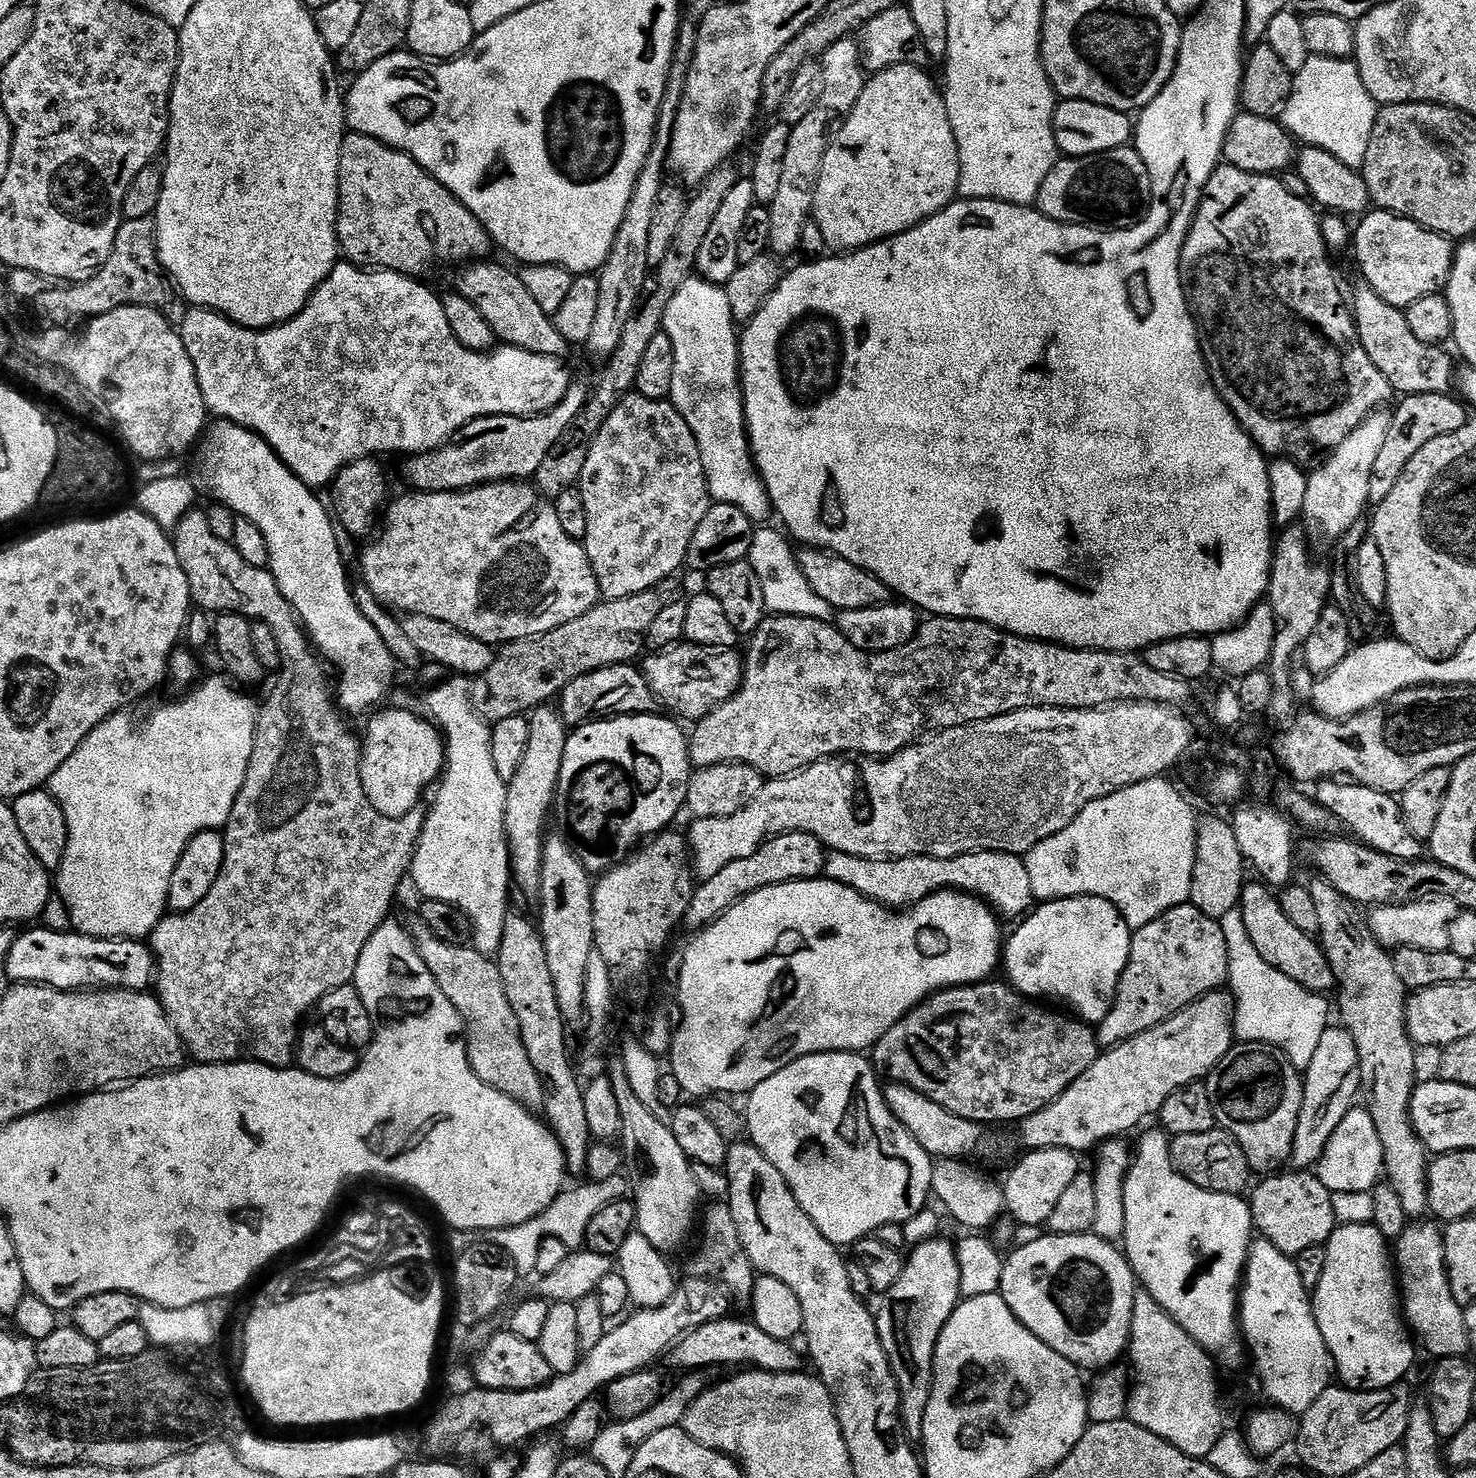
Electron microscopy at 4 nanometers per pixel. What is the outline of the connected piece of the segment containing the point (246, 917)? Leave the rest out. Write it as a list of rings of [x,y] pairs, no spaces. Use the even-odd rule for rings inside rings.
[[[200,510],[185,514],[180,525],[174,529],[174,543],[178,562],[182,570],[186,570],[186,578],[190,582],[192,598],[197,609],[208,614],[237,612],[240,616],[246,616],[249,620],[265,624],[270,626],[270,630],[274,630],[274,638],[281,652],[278,672],[280,677],[277,678],[268,701],[265,704],[261,703],[258,708],[256,737],[254,750],[250,754],[250,766],[246,770],[242,790],[234,802],[232,813],[222,832],[224,861],[222,870],[218,874],[218,882],[210,886],[210,894],[206,894],[206,898],[202,898],[202,902],[198,902],[194,910],[165,915],[150,937],[150,947],[156,962],[154,992],[164,1008],[164,1015],[174,1026],[174,1030],[178,1030],[185,1049],[190,1053],[193,1061],[201,1064],[234,1064],[238,1060],[255,1060],[257,1064],[268,1064],[272,1068],[286,1068],[293,1063],[298,1052],[298,1037],[302,1032],[300,1019],[311,1008],[313,1011],[326,993],[355,981],[358,958],[366,942],[370,942],[372,935],[379,930],[381,924],[385,923],[387,916],[384,915],[391,910],[392,899],[395,898],[400,883],[409,875],[412,855],[416,852],[416,843],[420,840],[422,820],[416,814],[405,816],[403,820],[387,820],[382,818],[382,814],[378,814],[378,810],[374,810],[374,806],[366,798],[366,790],[362,790],[360,777],[361,745],[357,737],[355,740],[346,730],[345,724],[340,721],[341,713],[334,703],[334,692],[330,684],[328,688],[328,676],[324,673],[325,661],[310,647],[310,641],[296,618],[296,611],[278,590],[278,582],[271,571],[268,568],[250,566],[242,559],[242,554],[238,554],[233,544],[214,538],[214,534],[210,534],[210,526],[206,522],[204,512]],[[384,836],[392,836],[392,844],[388,844]]]

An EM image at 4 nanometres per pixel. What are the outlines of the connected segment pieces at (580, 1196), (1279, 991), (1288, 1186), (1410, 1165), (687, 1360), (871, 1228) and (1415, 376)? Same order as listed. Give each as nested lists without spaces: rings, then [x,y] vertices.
[[[623,1175],[615,1176],[603,1182],[584,1182],[581,1188],[569,1187],[561,1192],[543,1216],[536,1217],[531,1224],[520,1228],[504,1228],[498,1234],[498,1243],[514,1262],[521,1277],[533,1275],[538,1262],[538,1250],[546,1238],[562,1242],[569,1250],[580,1250],[585,1247],[584,1235],[590,1226],[590,1220],[604,1208],[619,1204],[630,1192],[630,1184]]]
[[[1237,908],[1224,915],[1220,920],[1220,929],[1223,937],[1226,938],[1226,950],[1228,960],[1228,988],[1234,1001],[1233,1011],[1233,1035],[1239,1043],[1269,1044],[1283,1053],[1285,1057],[1294,1065],[1297,1071],[1305,1072],[1310,1066],[1310,1061],[1314,1058],[1314,1053],[1318,1050],[1322,1034],[1329,1027],[1330,1008],[1323,995],[1307,991],[1302,985],[1287,978],[1280,970],[1270,966],[1258,950],[1255,949],[1250,936],[1246,931],[1246,922],[1242,919],[1242,914]]]
[[[1284,1170],[1279,1174],[1268,1174],[1256,1189],[1251,1189],[1250,1207],[1252,1209],[1252,1222],[1255,1231],[1263,1239],[1270,1241],[1282,1254],[1295,1258],[1302,1254],[1302,1250],[1310,1250],[1327,1245],[1332,1232],[1338,1226],[1336,1215],[1334,1214],[1334,1193],[1326,1186],[1322,1186],[1319,1176],[1312,1170]]]
[[[1316,878],[1307,885],[1307,890],[1313,896],[1315,912],[1318,913],[1318,943],[1324,949],[1330,962],[1332,972],[1336,976],[1338,993],[1340,992],[1339,1023],[1347,1028],[1354,1038],[1354,1046],[1358,1050],[1360,1063],[1360,1086],[1362,1100],[1368,1109],[1370,1118],[1374,1118],[1374,1126],[1378,1126],[1378,1138],[1382,1138],[1382,1154],[1384,1155],[1384,1176],[1386,1182],[1398,1194],[1402,1202],[1402,1210],[1410,1218],[1420,1218],[1428,1212],[1428,1166],[1430,1153],[1412,1125],[1412,1115],[1408,1107],[1412,1101],[1412,1091],[1416,1089],[1416,1053],[1412,1040],[1407,1032],[1407,1004],[1409,997],[1402,978],[1398,978],[1395,959],[1389,949],[1376,941],[1376,935],[1368,927],[1365,913],[1359,904],[1336,890],[1330,881]]]
[[[725,1318],[723,1320],[715,1320],[714,1322],[708,1322],[703,1324],[702,1326],[695,1328],[694,1331],[689,1332],[687,1336],[684,1337],[683,1340],[680,1341],[679,1344],[676,1345],[675,1348],[672,1349],[670,1353],[670,1361],[672,1360],[672,1364],[676,1368],[688,1368],[684,1370],[704,1370],[700,1368],[724,1368],[727,1364],[744,1364],[740,1366],[747,1366],[752,1370],[759,1370],[762,1372],[803,1372],[805,1371],[806,1365],[804,1365],[804,1360],[806,1364],[806,1356],[803,1351],[800,1352],[795,1347],[797,1346],[795,1343],[779,1340],[778,1338],[770,1338],[770,1334],[766,1334],[763,1330],[758,1330],[758,1326],[754,1321],[750,1318],[744,1318],[744,1320],[732,1320],[733,1318]]]
[[[815,1052],[809,1056],[803,1056],[790,1062],[782,1070],[778,1070],[778,1074],[766,1078],[766,1082],[762,1082],[747,1097],[746,1132],[751,1143],[755,1144],[756,1149],[776,1167],[778,1174],[782,1174],[782,1178],[786,1178],[794,1198],[798,1198],[798,1206],[802,1206],[802,1210],[806,1210],[806,1214],[812,1219],[814,1226],[818,1226],[820,1233],[837,1246],[845,1246],[844,1244],[855,1246],[857,1242],[871,1237],[879,1228],[887,1224],[904,1225],[910,1218],[914,1218],[914,1214],[925,1211],[929,1207],[928,1198],[930,1199],[933,1195],[933,1157],[929,1156],[926,1150],[922,1150],[922,1146],[918,1146],[918,1142],[914,1142],[914,1138],[908,1133],[906,1126],[902,1126],[902,1122],[898,1122],[898,1118],[894,1118],[894,1114],[888,1108],[888,1103],[884,1101],[882,1084],[876,1081],[876,1072],[866,1057],[867,1055],[858,1052]]]
[[[1360,286],[1350,296],[1350,311],[1356,326],[1355,339],[1360,349],[1370,358],[1372,365],[1386,378],[1393,393],[1401,397],[1418,394],[1447,393],[1454,384],[1452,360],[1443,351],[1443,347],[1418,342],[1406,326],[1403,311],[1390,306],[1373,288]]]

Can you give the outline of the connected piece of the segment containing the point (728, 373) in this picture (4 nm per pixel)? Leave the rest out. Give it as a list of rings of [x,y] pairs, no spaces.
[[[693,278],[683,284],[678,290],[678,294],[674,294],[674,298],[670,298],[670,304],[666,306],[664,311],[664,320],[662,327],[663,335],[670,338],[670,346],[674,352],[674,382],[672,383],[672,395],[670,402],[678,410],[678,414],[682,414],[682,418],[686,418],[686,426],[690,426],[690,430],[696,439],[696,445],[700,451],[702,458],[702,466],[706,474],[706,482],[708,483],[708,493],[712,495],[713,501],[721,504],[733,504],[738,506],[738,510],[742,510],[742,514],[749,516],[753,522],[764,522],[770,516],[770,501],[768,499],[768,491],[764,489],[764,481],[760,479],[750,455],[748,446],[748,430],[744,426],[744,395],[740,392],[740,341],[738,339],[738,324],[732,319],[730,314],[730,300],[726,298],[723,287],[719,284],[711,284],[708,280]]]

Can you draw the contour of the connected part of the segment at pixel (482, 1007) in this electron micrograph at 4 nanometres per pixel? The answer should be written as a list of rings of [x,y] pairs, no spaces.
[[[413,919],[410,935],[416,943],[416,952],[426,962],[426,970],[434,974],[442,994],[450,998],[452,1005],[464,1019],[464,1030],[468,1042],[468,1061],[482,1078],[486,1086],[494,1086],[502,1094],[514,1098],[521,1106],[529,1110],[540,1110],[544,1106],[544,1083],[538,1078],[538,1070],[526,1055],[526,1046],[520,1037],[518,1018],[510,1010],[506,990],[502,990],[500,965],[491,955],[479,952],[468,944],[447,944],[442,942],[426,926],[422,919]]]

